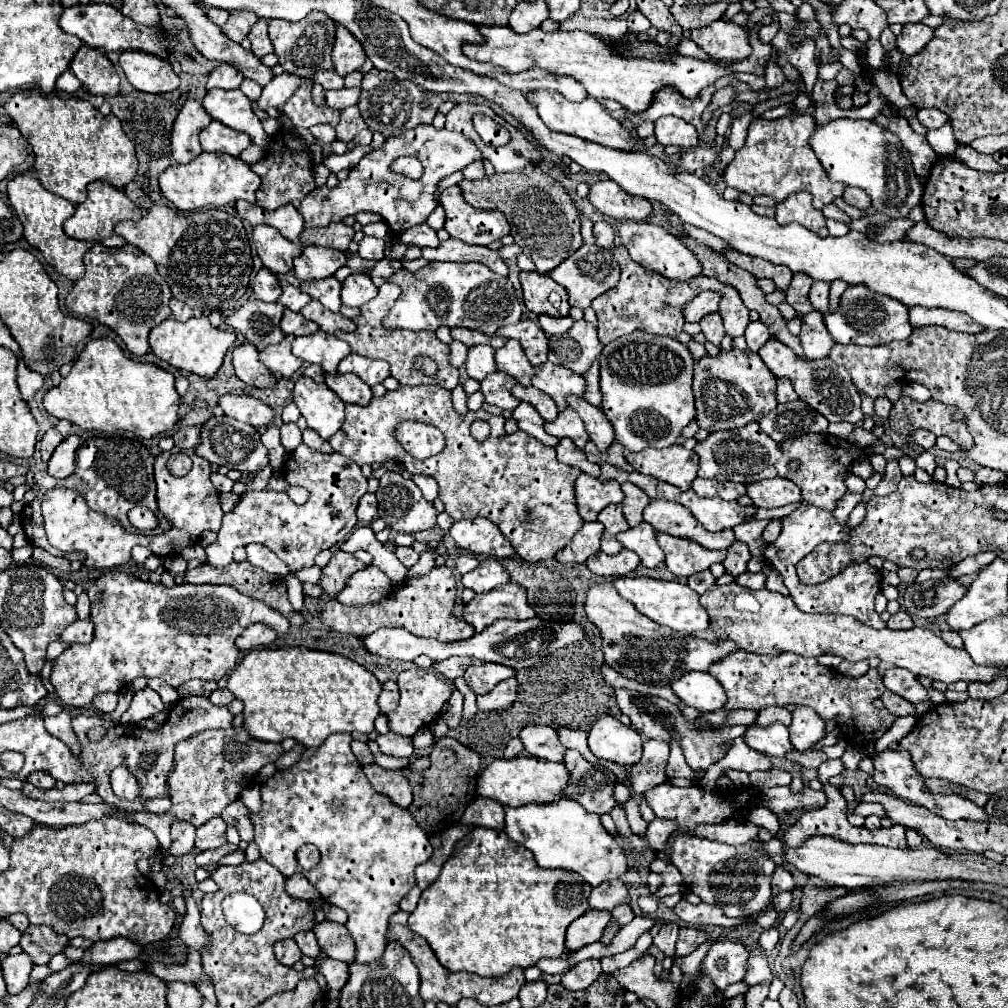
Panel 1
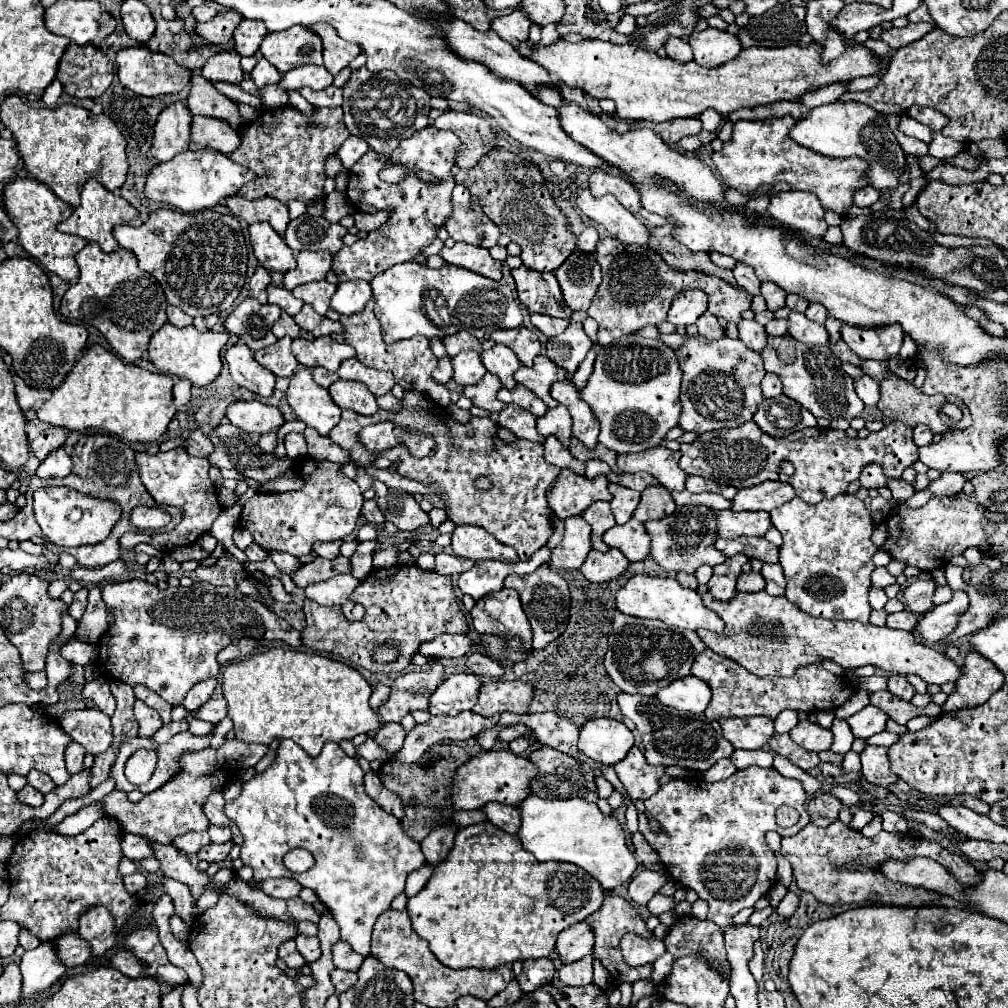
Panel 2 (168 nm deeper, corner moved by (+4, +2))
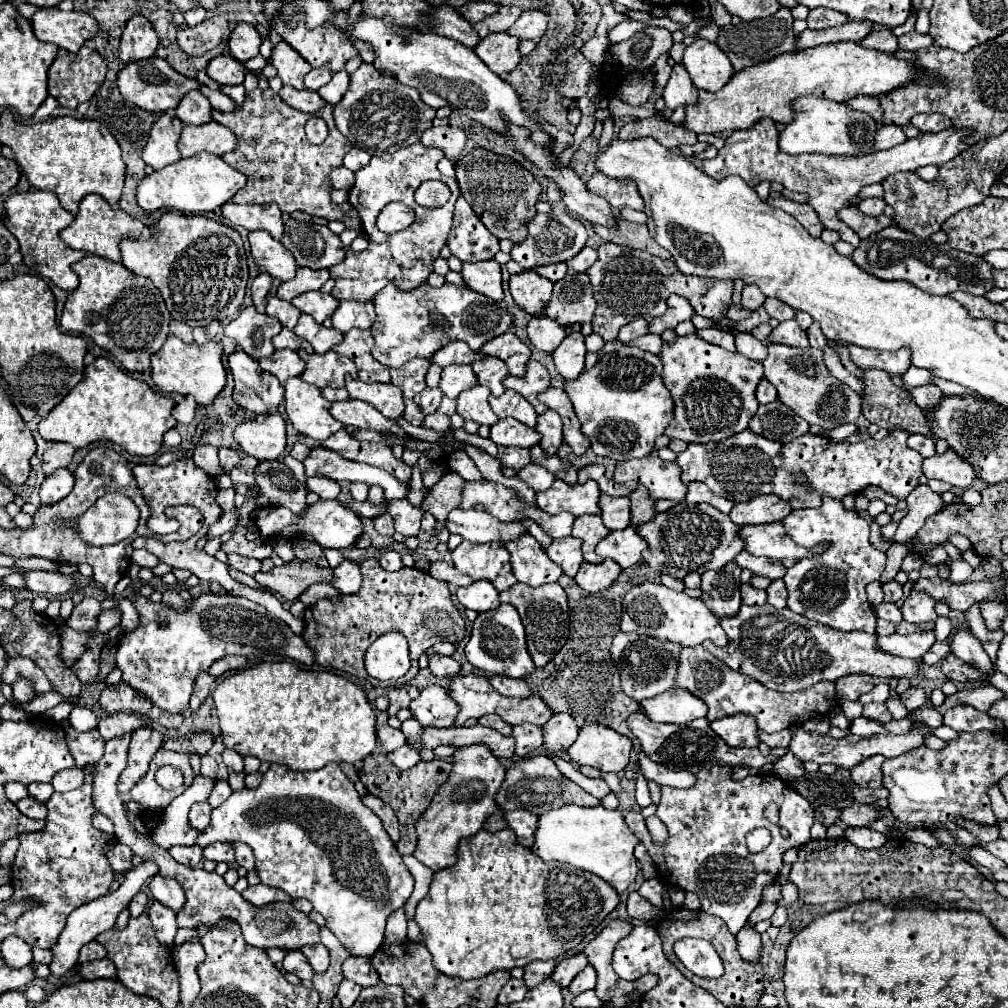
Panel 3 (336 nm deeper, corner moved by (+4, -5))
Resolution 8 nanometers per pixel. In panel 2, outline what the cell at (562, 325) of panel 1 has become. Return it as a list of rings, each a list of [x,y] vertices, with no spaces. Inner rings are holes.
[[[532,314],[530,316],[532,324],[536,330],[540,330],[542,334],[546,334],[548,338],[554,338],[558,334],[562,334],[568,326],[568,320],[558,320],[558,318],[550,318],[546,314]]]

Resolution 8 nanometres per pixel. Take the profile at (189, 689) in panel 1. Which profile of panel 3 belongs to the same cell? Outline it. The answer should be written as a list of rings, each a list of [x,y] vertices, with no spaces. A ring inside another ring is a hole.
[[[208,673],[198,675],[196,685],[194,685],[194,693],[192,693],[192,697],[190,697],[190,709],[192,709],[192,711],[198,711],[198,707],[204,703],[204,699],[210,695],[212,683],[214,683],[214,677],[210,677]]]

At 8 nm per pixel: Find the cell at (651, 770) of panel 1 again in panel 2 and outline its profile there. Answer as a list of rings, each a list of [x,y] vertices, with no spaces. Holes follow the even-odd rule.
[[[632,748],[628,756],[620,760],[614,768],[626,788],[626,794],[632,800],[648,800],[660,788],[658,778],[664,776],[664,768],[654,768],[646,764],[646,758],[638,748]]]

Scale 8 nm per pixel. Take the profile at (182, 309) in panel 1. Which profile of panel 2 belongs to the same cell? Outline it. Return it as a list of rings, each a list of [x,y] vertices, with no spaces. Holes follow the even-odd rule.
[[[168,306],[168,322],[174,324],[174,326],[178,326],[178,328],[186,328],[186,326],[192,324],[192,318],[186,316],[186,314],[184,314],[180,308],[176,308],[176,306]]]

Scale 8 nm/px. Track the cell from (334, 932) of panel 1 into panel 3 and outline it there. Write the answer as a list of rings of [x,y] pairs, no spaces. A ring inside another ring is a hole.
[[[362,957],[346,959],[346,963],[342,963],[342,971],[344,971],[346,979],[352,979],[354,983],[358,983],[362,987],[370,987],[380,981],[378,973],[372,969],[370,961],[362,959]]]

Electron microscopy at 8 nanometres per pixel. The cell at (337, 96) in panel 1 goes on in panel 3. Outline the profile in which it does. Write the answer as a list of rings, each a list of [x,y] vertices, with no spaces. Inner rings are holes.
[[[284,85],[282,91],[280,91],[280,97],[294,109],[298,111],[306,111],[306,113],[316,113],[320,111],[322,107],[326,107],[326,101],[316,93],[316,91],[308,91],[308,89],[294,89],[294,87],[288,87]]]

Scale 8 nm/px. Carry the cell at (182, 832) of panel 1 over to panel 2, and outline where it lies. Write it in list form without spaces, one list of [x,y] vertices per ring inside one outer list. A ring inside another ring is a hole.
[[[124,834],[124,838],[122,838],[122,854],[124,854],[124,858],[138,862],[142,858],[152,856],[154,852],[152,852],[152,846],[150,846],[148,840],[144,840],[140,836],[134,836],[134,834]]]

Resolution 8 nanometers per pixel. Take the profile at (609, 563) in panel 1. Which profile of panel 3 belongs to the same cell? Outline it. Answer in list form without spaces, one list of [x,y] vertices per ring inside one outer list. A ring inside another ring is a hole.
[[[612,559],[600,563],[600,565],[590,565],[590,563],[582,563],[582,567],[576,573],[576,583],[588,591],[588,593],[600,593],[604,589],[608,589],[620,575],[620,567],[618,563],[614,563]]]

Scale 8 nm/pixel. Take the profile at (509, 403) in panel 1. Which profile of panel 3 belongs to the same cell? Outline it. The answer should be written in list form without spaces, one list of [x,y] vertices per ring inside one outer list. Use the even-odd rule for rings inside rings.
[[[482,385],[462,391],[462,395],[458,395],[458,401],[456,401],[456,411],[464,419],[472,419],[480,425],[494,425],[498,421],[498,417],[494,415],[494,411],[488,405],[488,395],[490,395],[490,389],[482,387]]]

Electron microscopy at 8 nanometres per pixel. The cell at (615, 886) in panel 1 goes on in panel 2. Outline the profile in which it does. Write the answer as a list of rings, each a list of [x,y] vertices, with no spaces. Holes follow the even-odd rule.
[[[606,892],[606,900],[604,900],[602,908],[600,908],[598,912],[594,912],[594,916],[588,916],[586,922],[588,922],[588,926],[592,928],[594,938],[596,938],[596,942],[594,942],[594,958],[600,960],[600,964],[610,972],[614,984],[622,984],[622,982],[632,984],[632,982],[644,980],[644,978],[648,978],[648,976],[652,974],[652,964],[646,964],[646,966],[634,970],[634,968],[630,968],[630,966],[624,964],[622,952],[618,952],[618,940],[620,940],[626,932],[634,932],[634,934],[638,934],[638,936],[650,936],[650,934],[652,934],[652,932],[646,928],[644,920],[638,916],[636,908],[634,908],[630,902],[626,902],[624,898],[612,894],[612,892]]]

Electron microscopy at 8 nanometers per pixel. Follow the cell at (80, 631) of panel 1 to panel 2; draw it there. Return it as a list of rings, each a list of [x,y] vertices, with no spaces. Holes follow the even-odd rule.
[[[94,586],[90,590],[90,596],[88,596],[88,606],[86,606],[86,612],[82,616],[82,620],[78,622],[78,638],[88,642],[88,644],[94,644],[100,640],[100,636],[108,630],[108,622],[106,622],[106,604],[102,600],[102,592],[98,586]]]

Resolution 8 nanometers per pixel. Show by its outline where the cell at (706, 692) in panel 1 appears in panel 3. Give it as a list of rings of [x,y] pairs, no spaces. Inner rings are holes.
[[[674,687],[662,695],[642,701],[642,711],[656,723],[676,723],[684,725],[698,717],[706,717],[708,707],[690,691],[682,691],[682,687]]]

